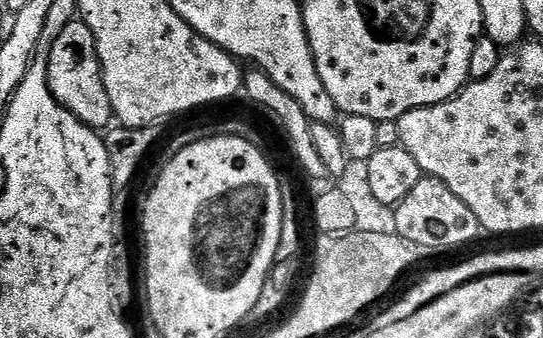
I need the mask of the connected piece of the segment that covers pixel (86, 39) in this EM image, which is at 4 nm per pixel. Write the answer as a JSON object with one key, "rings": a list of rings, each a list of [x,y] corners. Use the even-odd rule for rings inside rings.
{"rings":[[[70,23],[68,29],[64,29],[64,33],[60,33],[60,37],[54,39],[54,44],[50,47],[48,81],[50,91],[82,123],[87,123],[95,129],[103,129],[102,127],[112,123],[114,110],[110,104],[108,89],[104,85],[102,63],[98,60],[97,40],[86,23]]]}

